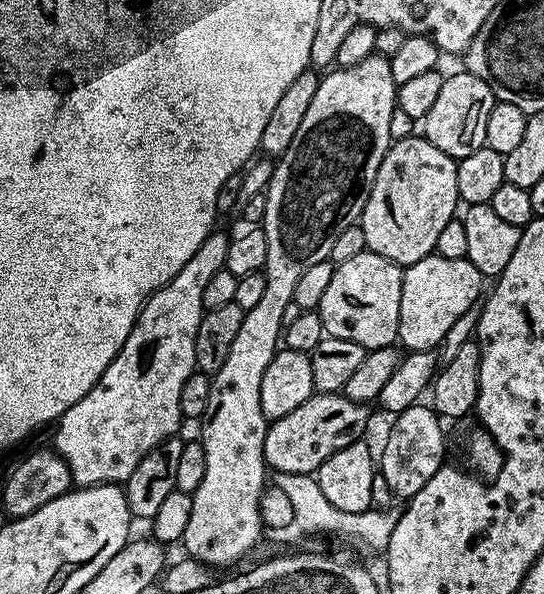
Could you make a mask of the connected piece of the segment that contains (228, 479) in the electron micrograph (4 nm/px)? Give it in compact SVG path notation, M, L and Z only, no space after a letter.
M371 55L352 67L334 67L326 74L327 77L323 76L318 82L316 96L312 98L312 104L304 114L292 143L288 143L288 151L277 158L274 174L265 188L267 206L260 224L268 239L264 295L256 307L244 313L240 331L232 342L224 365L212 375L211 393L200 434L204 447L204 479L200 479L200 487L196 487L192 495L192 515L188 518L188 527L184 527L180 542L181 548L186 548L193 560L207 567L230 565L240 560L257 543L258 536L264 533L260 501L268 485L268 466L264 455L268 422L262 413L260 383L264 383L264 371L268 371L268 363L272 363L274 354L280 348L284 310L288 308L288 303L294 301L296 283L300 277L316 263L327 260L344 227L355 224L361 218L376 179L376 171L380 171L380 163L392 144L389 123L396 108L396 84L389 60Z

